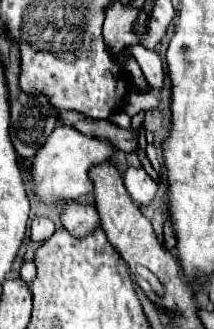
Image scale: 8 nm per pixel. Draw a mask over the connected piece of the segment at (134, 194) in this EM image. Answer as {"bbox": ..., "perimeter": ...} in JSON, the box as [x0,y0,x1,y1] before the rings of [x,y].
{"bbox":[124,167,158,205],"perimeter":[[[130,167],[124,175],[124,185],[130,193],[130,197],[138,203],[138,205],[150,205],[152,199],[156,197],[158,185],[156,181],[144,171],[144,169],[134,169]]]}

